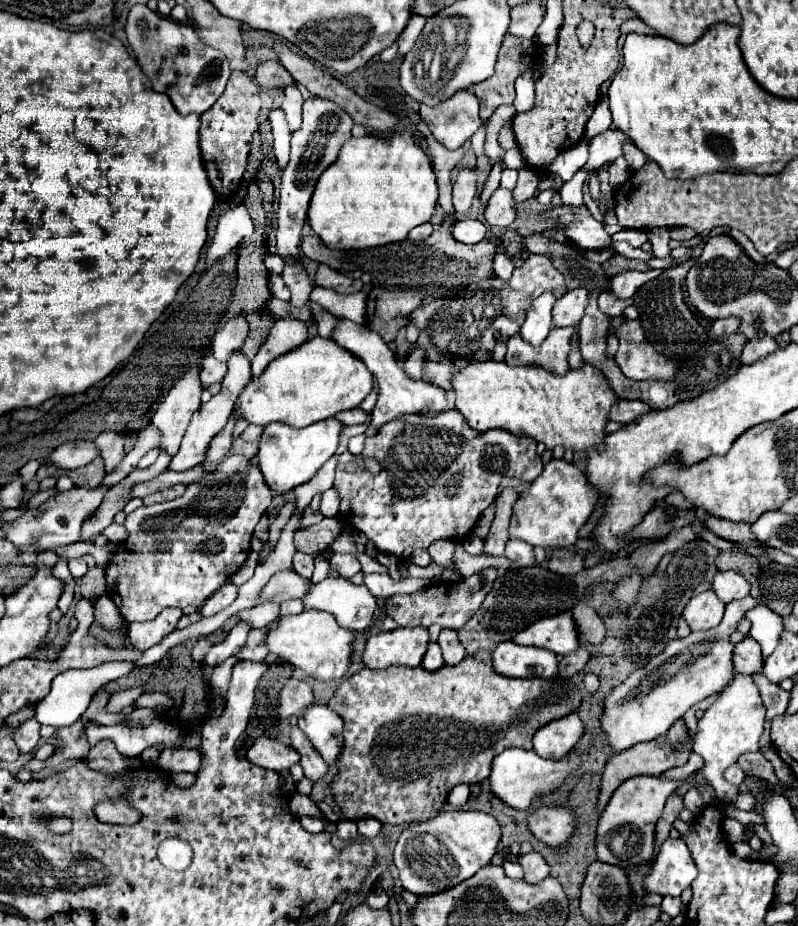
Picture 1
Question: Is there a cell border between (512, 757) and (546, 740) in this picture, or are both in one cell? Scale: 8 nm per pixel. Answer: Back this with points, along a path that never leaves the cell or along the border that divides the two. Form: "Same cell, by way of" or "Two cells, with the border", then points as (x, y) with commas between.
Two cells, with the border (532, 749), (543, 758), (552, 758), (558, 760), (559, 758), (562, 758), (565, 754), (568, 754), (572, 749), (575, 748)

